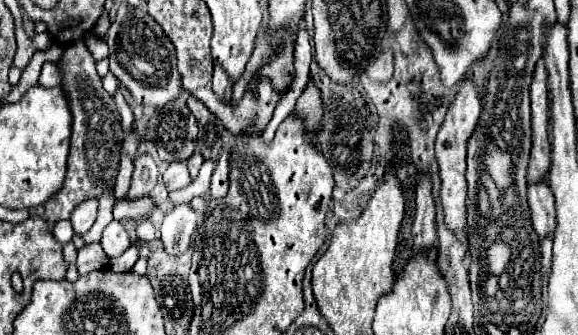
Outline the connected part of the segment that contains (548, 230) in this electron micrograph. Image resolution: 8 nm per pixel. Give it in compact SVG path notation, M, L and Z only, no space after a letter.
M546 182L528 186L528 206L530 206L530 218L538 234L538 240L542 242L546 236L554 236L556 206L552 200L552 190L548 188Z

